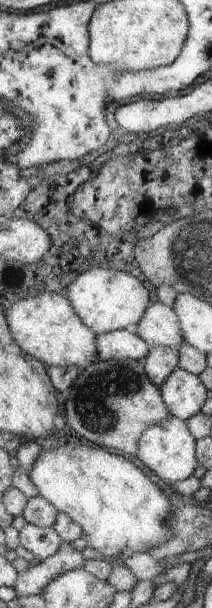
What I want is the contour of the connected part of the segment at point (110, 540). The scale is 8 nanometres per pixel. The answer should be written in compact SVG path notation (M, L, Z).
M64 445L54 448L40 448L31 470L26 473L31 484L37 488L37 495L55 506L58 511L67 513L82 530L87 540L88 555L106 560L127 558L135 552L145 552L147 548L159 546L171 536L171 528L165 524L165 518L171 514L169 497L145 476L133 462L129 462L119 454L111 454L102 448L91 448L85 445Z

